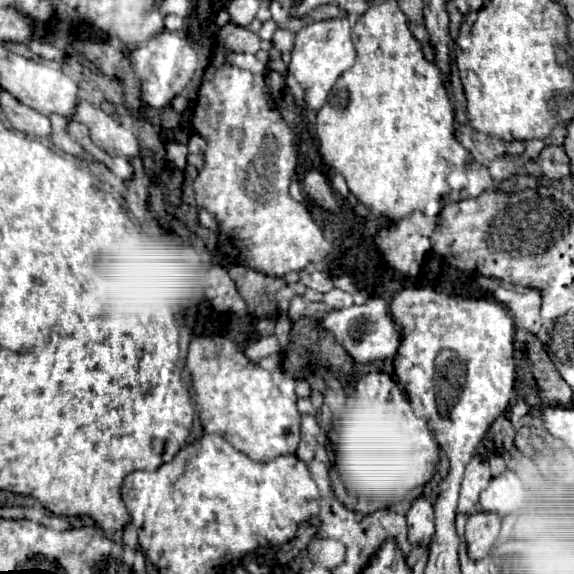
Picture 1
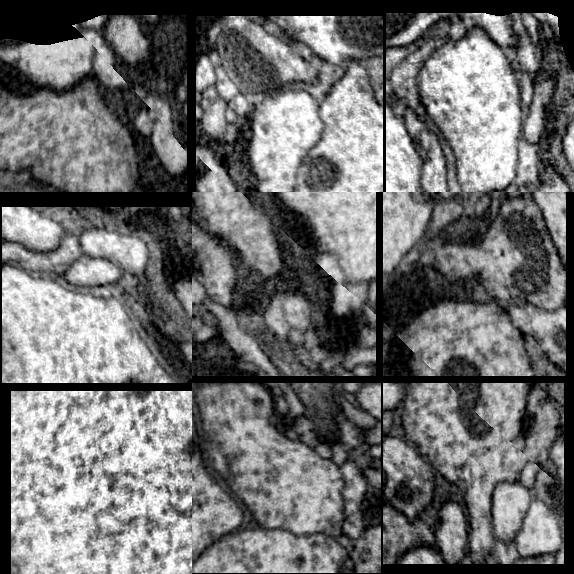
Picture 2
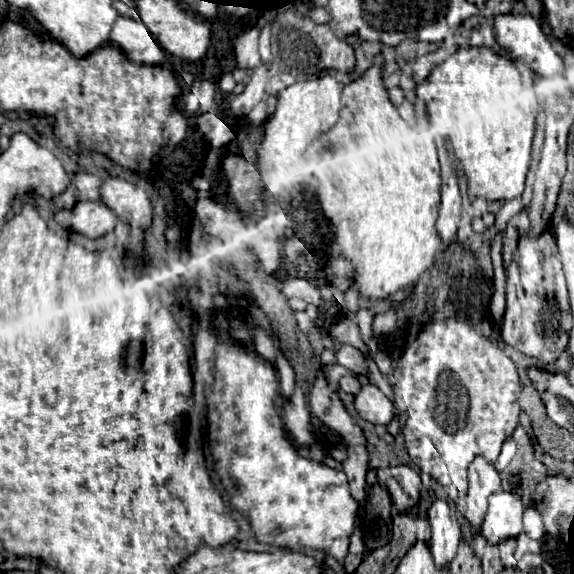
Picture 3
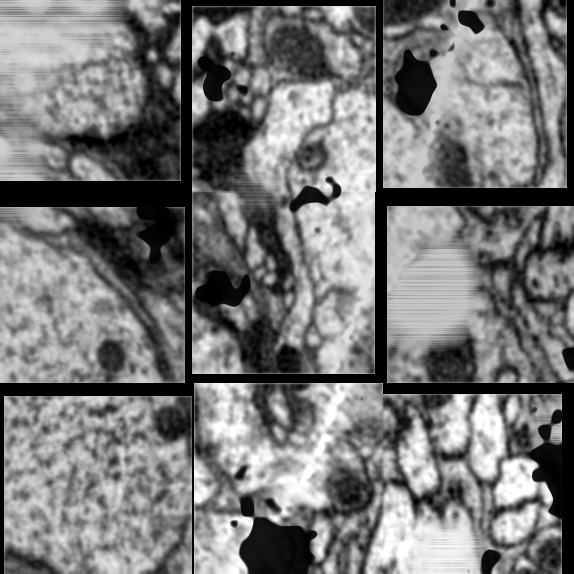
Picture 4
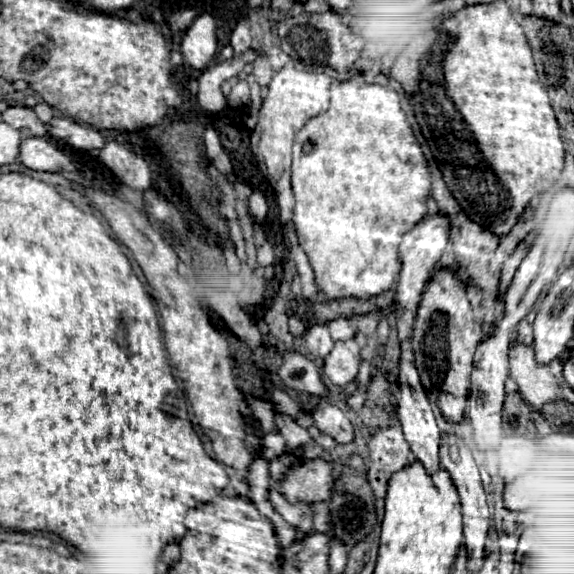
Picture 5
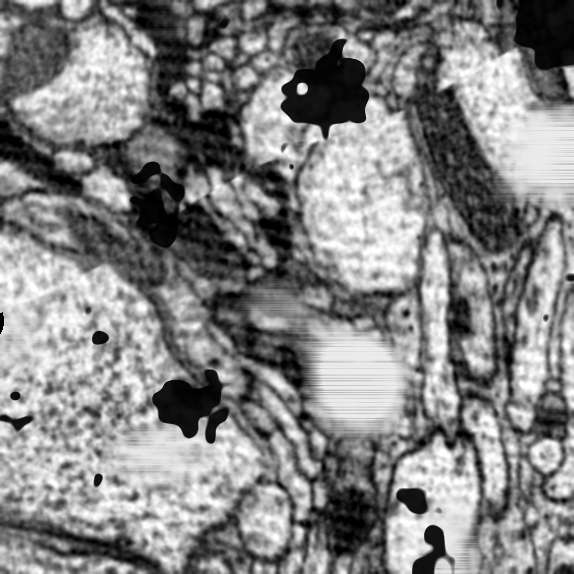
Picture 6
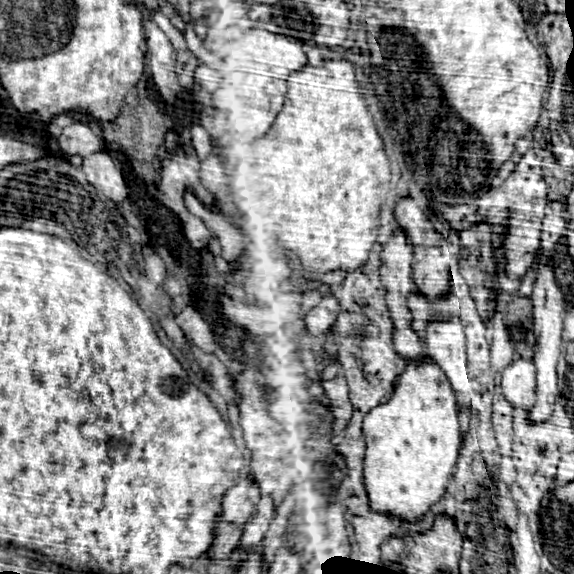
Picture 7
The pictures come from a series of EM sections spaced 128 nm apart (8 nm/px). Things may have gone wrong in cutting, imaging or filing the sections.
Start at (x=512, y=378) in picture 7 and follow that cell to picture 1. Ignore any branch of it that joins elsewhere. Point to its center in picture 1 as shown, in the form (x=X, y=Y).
(x=506, y=494)

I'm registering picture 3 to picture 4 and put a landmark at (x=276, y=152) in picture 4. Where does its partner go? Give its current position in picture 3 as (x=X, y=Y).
(x=282, y=154)

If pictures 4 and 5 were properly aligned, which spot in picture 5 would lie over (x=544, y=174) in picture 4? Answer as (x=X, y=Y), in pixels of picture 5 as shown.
(x=561, y=166)

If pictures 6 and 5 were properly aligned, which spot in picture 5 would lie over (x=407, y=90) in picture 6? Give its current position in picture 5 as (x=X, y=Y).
(x=407, y=79)

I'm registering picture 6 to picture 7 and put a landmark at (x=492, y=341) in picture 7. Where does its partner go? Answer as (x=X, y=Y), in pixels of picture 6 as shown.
(x=522, y=419)

